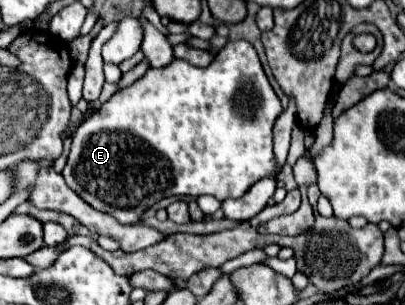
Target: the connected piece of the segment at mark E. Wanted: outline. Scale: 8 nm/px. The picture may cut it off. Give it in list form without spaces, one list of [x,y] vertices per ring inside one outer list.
[[[243,39],[239,41],[227,41],[227,45],[215,55],[215,59],[211,61],[209,67],[195,67],[187,61],[181,59],[173,59],[169,65],[161,67],[161,69],[147,69],[147,73],[137,79],[133,85],[119,89],[109,101],[105,101],[101,105],[99,111],[95,111],[89,119],[85,119],[81,123],[81,127],[73,133],[73,143],[71,143],[71,153],[67,159],[67,165],[63,169],[63,177],[67,181],[67,185],[83,199],[87,201],[93,209],[107,213],[111,217],[115,217],[119,223],[123,225],[131,225],[137,223],[141,219],[141,215],[155,205],[157,201],[171,197],[171,195],[191,195],[191,197],[199,197],[199,195],[213,195],[219,201],[225,201],[227,197],[237,199],[243,197],[243,193],[261,177],[275,173],[275,161],[273,161],[273,123],[277,119],[277,115],[283,111],[279,97],[275,95],[273,87],[269,85],[269,79],[261,67],[259,55],[255,51],[255,47]]]

